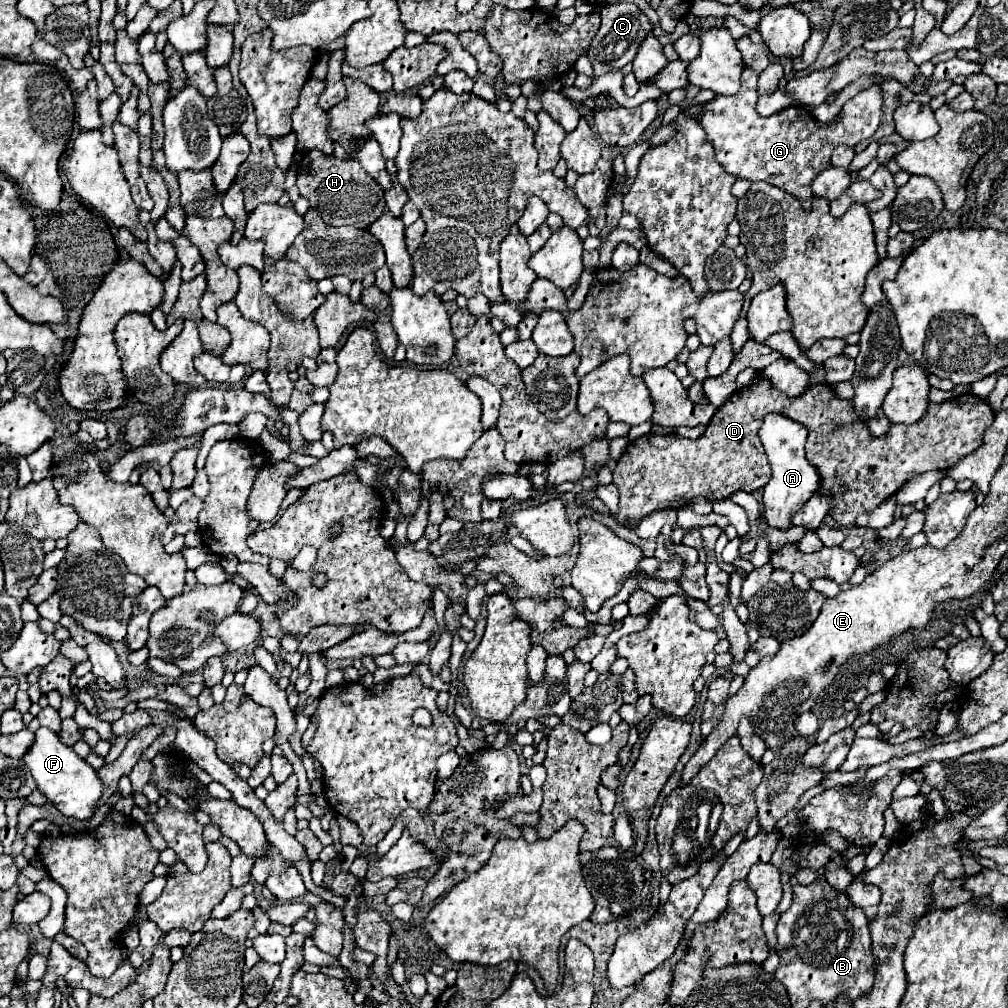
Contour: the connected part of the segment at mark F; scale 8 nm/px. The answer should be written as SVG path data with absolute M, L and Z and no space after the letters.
M40 727L36 731L36 739L32 747L22 757L26 769L32 773L32 779L38 785L38 791L46 795L48 803L52 803L62 815L74 819L88 819L96 811L96 803L102 795L102 783L92 767L80 759L72 747L60 743L58 735L48 727Z

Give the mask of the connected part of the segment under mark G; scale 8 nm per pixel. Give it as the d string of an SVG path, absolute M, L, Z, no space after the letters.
M746 65L742 71L740 93L736 93L734 97L718 95L712 101L704 103L702 111L698 115L698 123L704 127L708 141L714 145L716 159L724 165L724 169L730 175L748 179L748 181L768 181L768 183L784 189L786 193L794 195L800 201L812 199L810 183L822 169L826 169L830 165L830 155L832 155L834 147L856 145L860 141L866 141L882 121L882 91L880 91L880 85L876 85L876 83L872 83L868 89L860 91L856 97L846 101L834 121L818 123L808 109L804 111L804 107L786 107L780 113L774 113L770 117L760 117L756 111L756 101L758 101L756 81L758 81L758 73L750 65Z

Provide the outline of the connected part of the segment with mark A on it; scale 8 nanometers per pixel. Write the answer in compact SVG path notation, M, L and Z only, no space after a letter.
M766 415L764 425L760 427L760 439L764 443L768 463L772 467L772 477L770 483L764 487L764 517L770 527L776 529L788 529L792 527L790 523L790 513L798 511L804 501L816 491L818 487L818 475L816 467L812 467L804 455L804 445L806 445L808 429L800 423L782 415Z

